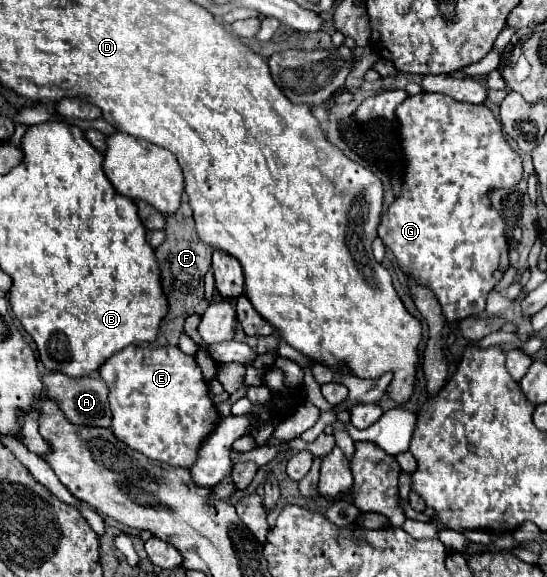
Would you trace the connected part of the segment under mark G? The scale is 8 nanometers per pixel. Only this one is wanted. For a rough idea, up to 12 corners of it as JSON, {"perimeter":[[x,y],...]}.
{"perimeter":[[398,105],[378,237],[448,321],[508,269],[490,191],[522,159],[486,105]]}

